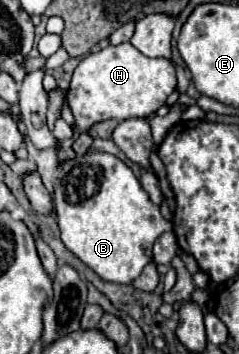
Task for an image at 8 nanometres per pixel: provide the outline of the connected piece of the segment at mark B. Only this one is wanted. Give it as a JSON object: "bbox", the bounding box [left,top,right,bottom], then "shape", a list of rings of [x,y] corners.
{"bbox":[54,153,172,283],"shape":[[[86,153],[62,165],[54,211],[62,243],[100,279],[110,283],[132,283],[152,261],[154,241],[172,229],[172,223],[148,199],[132,169],[110,153]]]}

